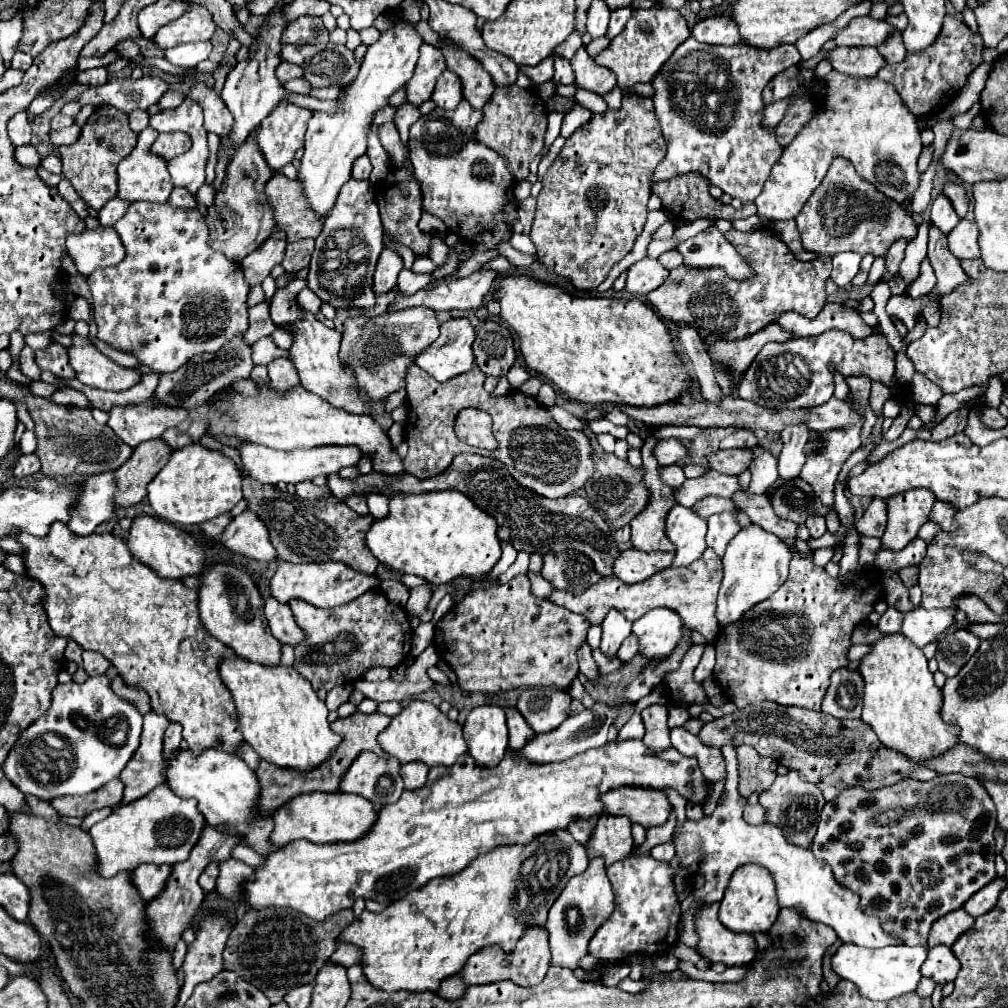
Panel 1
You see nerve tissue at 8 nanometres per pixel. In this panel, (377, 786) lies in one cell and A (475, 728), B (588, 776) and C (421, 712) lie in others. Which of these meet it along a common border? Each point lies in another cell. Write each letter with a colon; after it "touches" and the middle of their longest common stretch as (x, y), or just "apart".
A: apart
B: touches (393, 802)
C: touches (396, 758)

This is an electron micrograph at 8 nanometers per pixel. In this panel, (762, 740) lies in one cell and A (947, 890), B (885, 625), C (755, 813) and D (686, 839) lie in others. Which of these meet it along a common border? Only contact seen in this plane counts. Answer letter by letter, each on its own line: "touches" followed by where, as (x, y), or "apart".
A: touches (866, 788)
B: apart
C: apart
D: touches (730, 743)

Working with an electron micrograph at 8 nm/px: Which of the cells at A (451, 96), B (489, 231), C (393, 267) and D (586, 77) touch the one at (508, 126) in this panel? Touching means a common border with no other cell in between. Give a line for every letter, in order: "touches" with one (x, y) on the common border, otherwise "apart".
A: apart
B: touches (493, 149)
C: apart
D: apart

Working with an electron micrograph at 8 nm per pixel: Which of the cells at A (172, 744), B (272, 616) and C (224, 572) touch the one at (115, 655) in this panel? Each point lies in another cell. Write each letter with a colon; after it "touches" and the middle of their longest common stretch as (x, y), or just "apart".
A: touches (181, 727)
B: apart
C: touches (209, 630)

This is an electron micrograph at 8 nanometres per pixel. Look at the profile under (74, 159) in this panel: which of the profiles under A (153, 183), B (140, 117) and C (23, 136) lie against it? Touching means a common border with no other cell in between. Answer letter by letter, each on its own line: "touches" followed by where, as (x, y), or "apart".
A: touches (119, 163)
B: touches (130, 127)
C: apart

